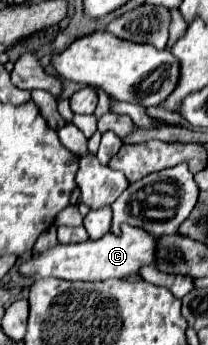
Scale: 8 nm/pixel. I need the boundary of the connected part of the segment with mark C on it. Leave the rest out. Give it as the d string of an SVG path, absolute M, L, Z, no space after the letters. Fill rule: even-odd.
M123 225L121 235L107 233L101 239L87 239L75 245L55 245L29 261L19 265L19 275L23 277L57 277L65 281L105 281L105 279L125 279L137 275L141 267L153 265L153 247L155 239L143 229Z

